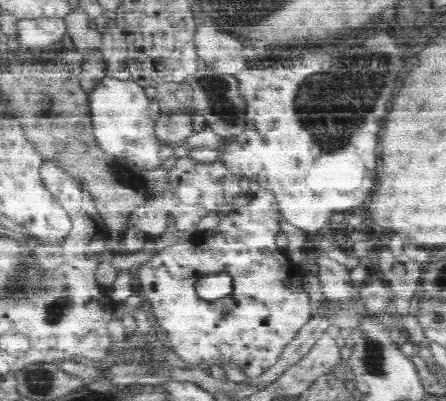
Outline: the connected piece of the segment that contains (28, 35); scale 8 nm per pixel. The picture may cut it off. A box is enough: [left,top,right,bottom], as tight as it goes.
[18,16,68,48]

